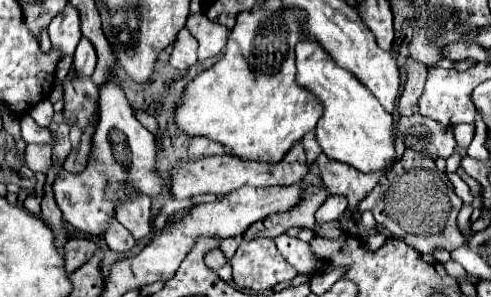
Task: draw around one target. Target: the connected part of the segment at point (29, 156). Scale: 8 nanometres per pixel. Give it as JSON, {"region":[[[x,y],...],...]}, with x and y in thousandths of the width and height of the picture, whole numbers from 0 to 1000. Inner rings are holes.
{"region":[[[55,488],[51,535],[63,576],[96,582],[104,562],[104,495],[100,488]]]}

